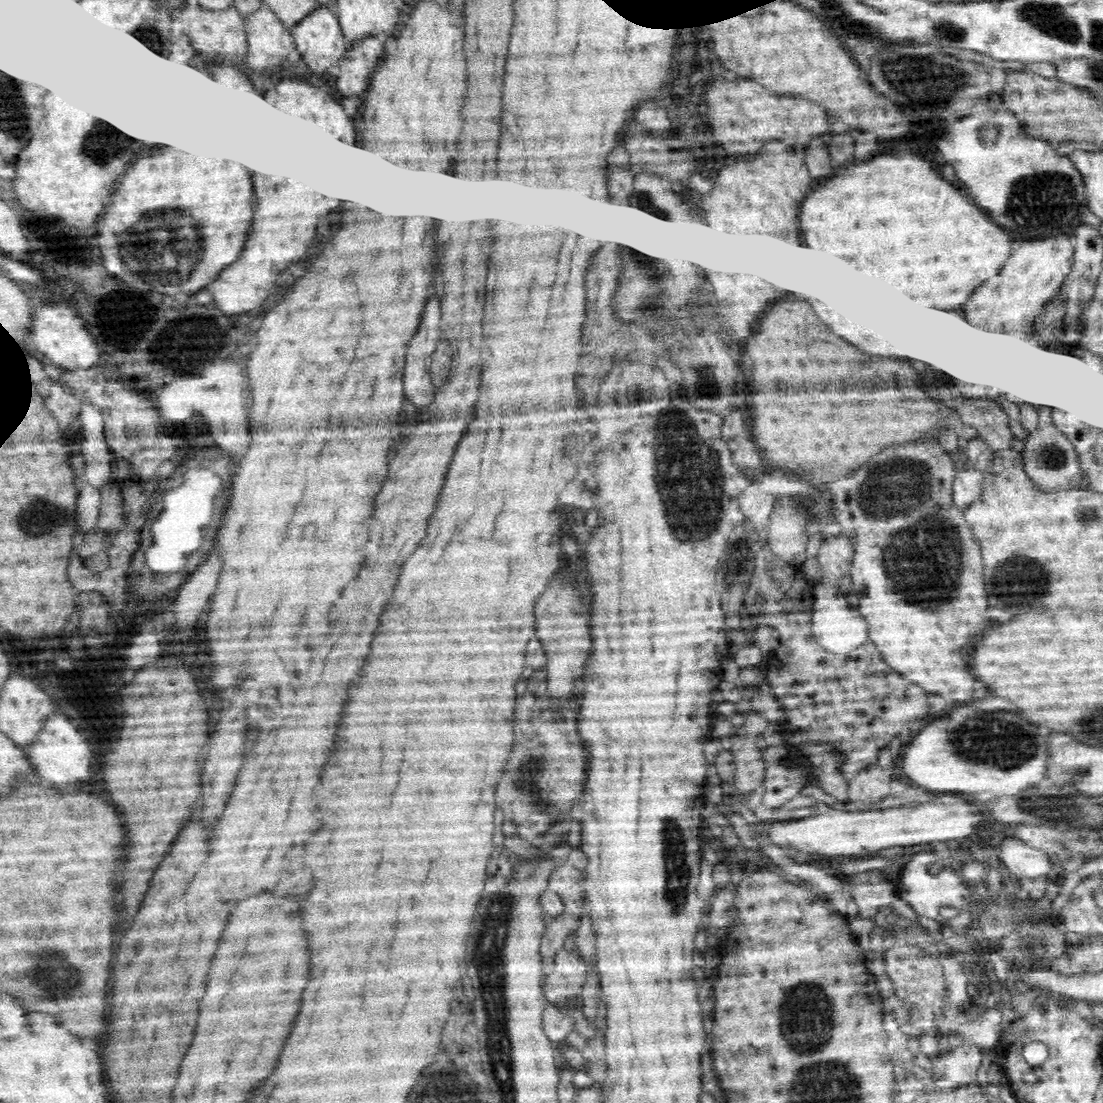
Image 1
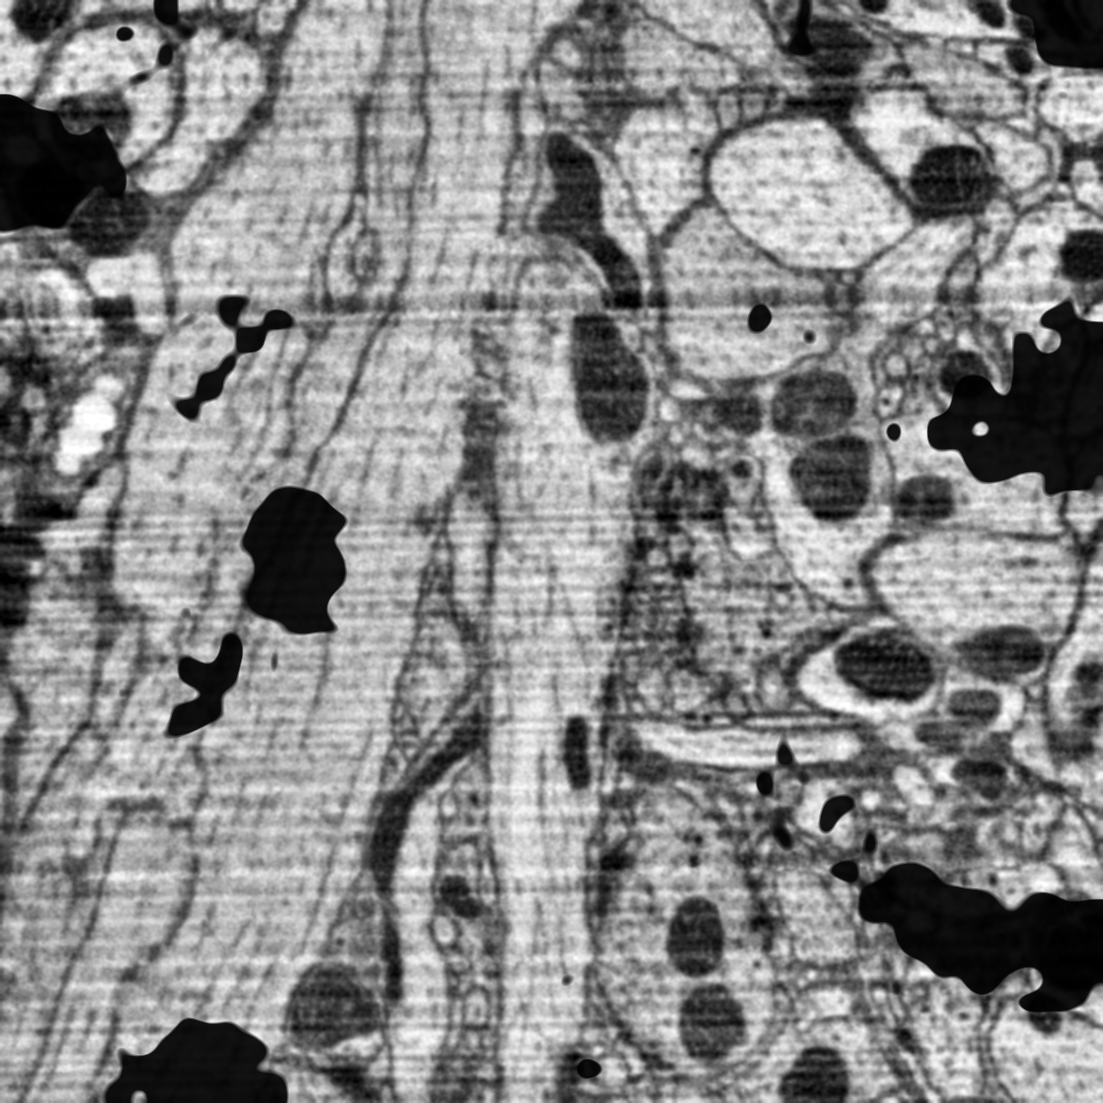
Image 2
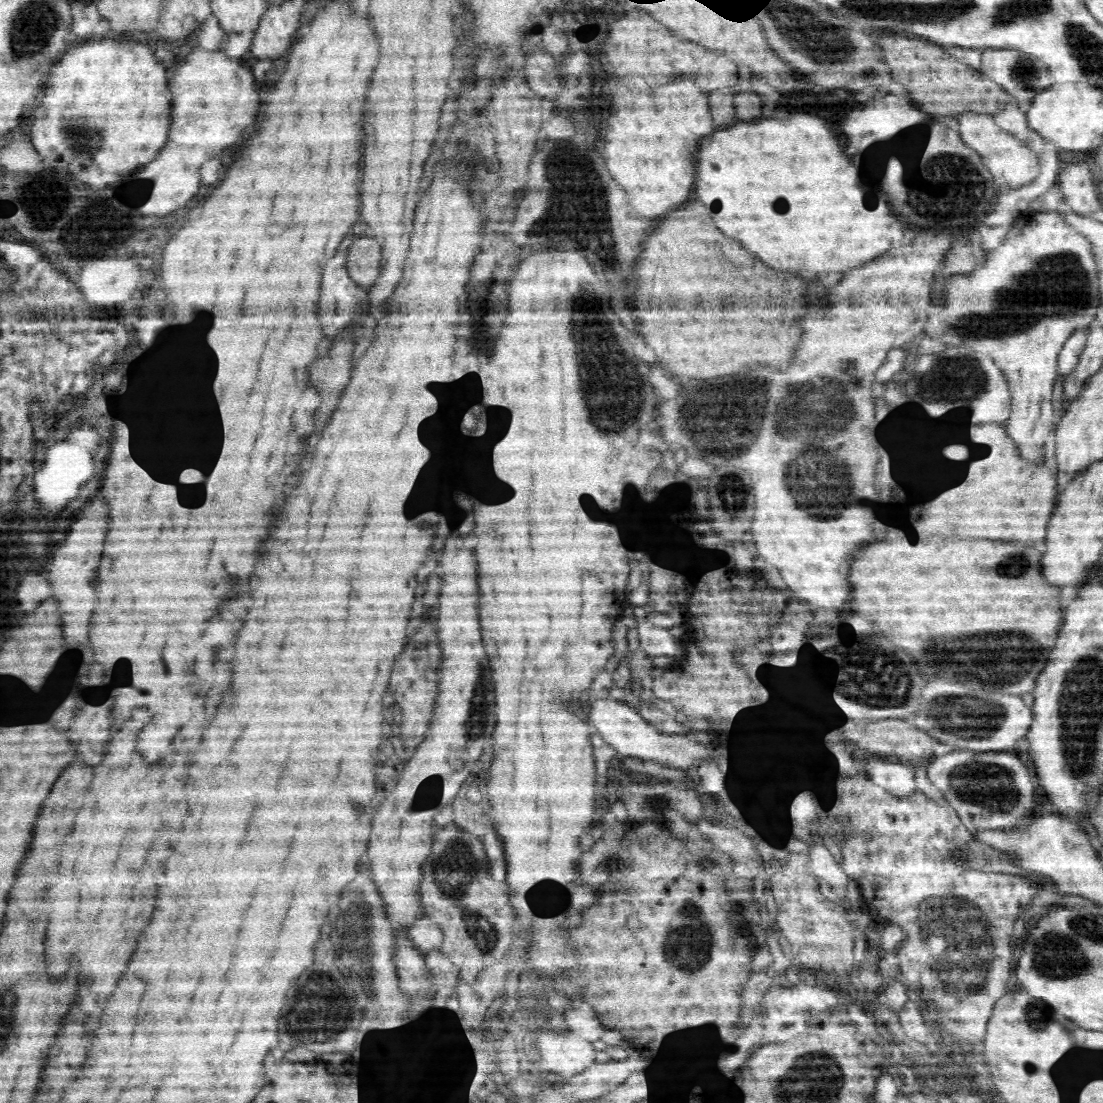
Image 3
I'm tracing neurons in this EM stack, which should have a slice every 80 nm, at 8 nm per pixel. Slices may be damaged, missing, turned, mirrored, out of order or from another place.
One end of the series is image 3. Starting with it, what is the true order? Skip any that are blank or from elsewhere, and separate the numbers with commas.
3, 2, 1

